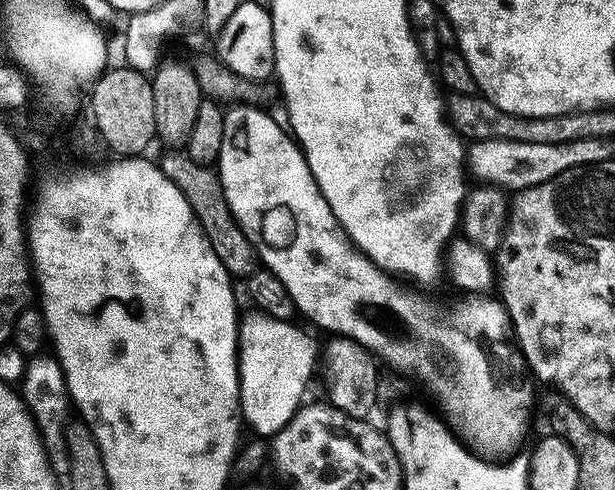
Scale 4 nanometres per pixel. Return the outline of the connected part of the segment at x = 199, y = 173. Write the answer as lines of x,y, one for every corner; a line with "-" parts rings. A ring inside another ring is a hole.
174,154
166,157
170,158
160,162
163,173
176,183
180,192
184,192
190,205
190,211
198,218
198,223
201,224
202,230
208,236
208,240
212,244
212,252
216,252
220,264
224,264
224,268
235,279
246,277
249,279
259,272
258,253
254,251
254,245
248,240
246,233
238,227
237,220
234,219
228,208
226,197
222,191
222,179
213,169
196,165
189,156

